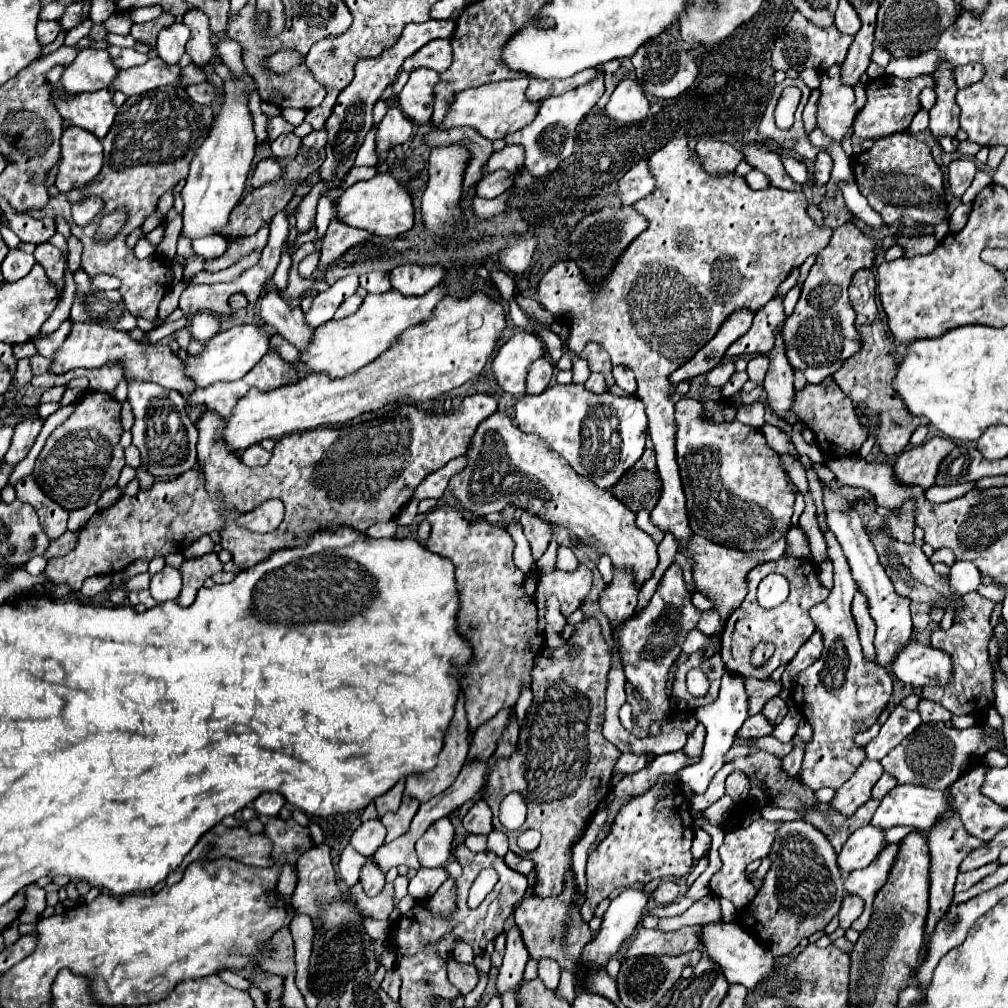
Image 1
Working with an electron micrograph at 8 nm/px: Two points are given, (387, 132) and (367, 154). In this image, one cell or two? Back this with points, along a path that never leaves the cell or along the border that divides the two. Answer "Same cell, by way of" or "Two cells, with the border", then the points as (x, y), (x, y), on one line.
Two cells, with the border (379, 125), (379, 128), (377, 128), (376, 135), (376, 151), (379, 162)

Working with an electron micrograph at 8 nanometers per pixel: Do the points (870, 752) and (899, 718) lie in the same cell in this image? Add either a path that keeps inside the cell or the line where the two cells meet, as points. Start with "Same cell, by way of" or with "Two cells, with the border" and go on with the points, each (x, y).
Same cell, by way of (886, 735)

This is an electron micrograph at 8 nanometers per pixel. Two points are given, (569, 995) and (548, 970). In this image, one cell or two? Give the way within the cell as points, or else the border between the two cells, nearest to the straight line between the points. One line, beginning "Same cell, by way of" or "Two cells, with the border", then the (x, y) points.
Two cells, with the border (554, 991), (560, 983), (560, 973), (562, 969)

